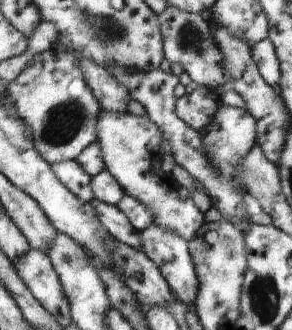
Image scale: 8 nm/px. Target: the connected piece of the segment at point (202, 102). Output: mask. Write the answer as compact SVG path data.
M198 85L191 93L185 93L175 100L175 113L196 132L203 133L212 122L218 100L212 96L212 90Z

